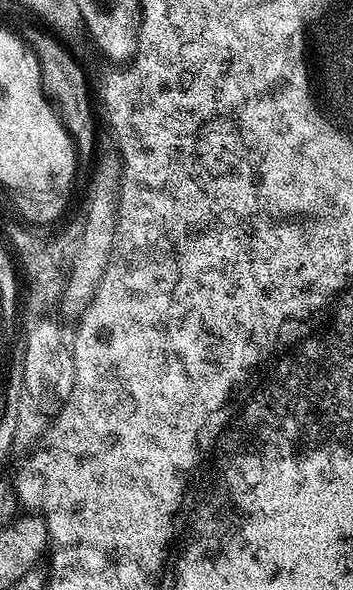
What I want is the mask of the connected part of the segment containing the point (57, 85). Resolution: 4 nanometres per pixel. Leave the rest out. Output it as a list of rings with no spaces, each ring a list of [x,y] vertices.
[[[33,25],[20,27],[20,37],[34,52],[41,71],[43,93],[55,106],[59,121],[75,144],[76,168],[81,171],[85,168],[88,170],[91,165],[88,160],[95,147],[95,123],[91,113],[85,73],[78,61],[61,45],[63,43],[56,36],[40,26],[37,27]]]

